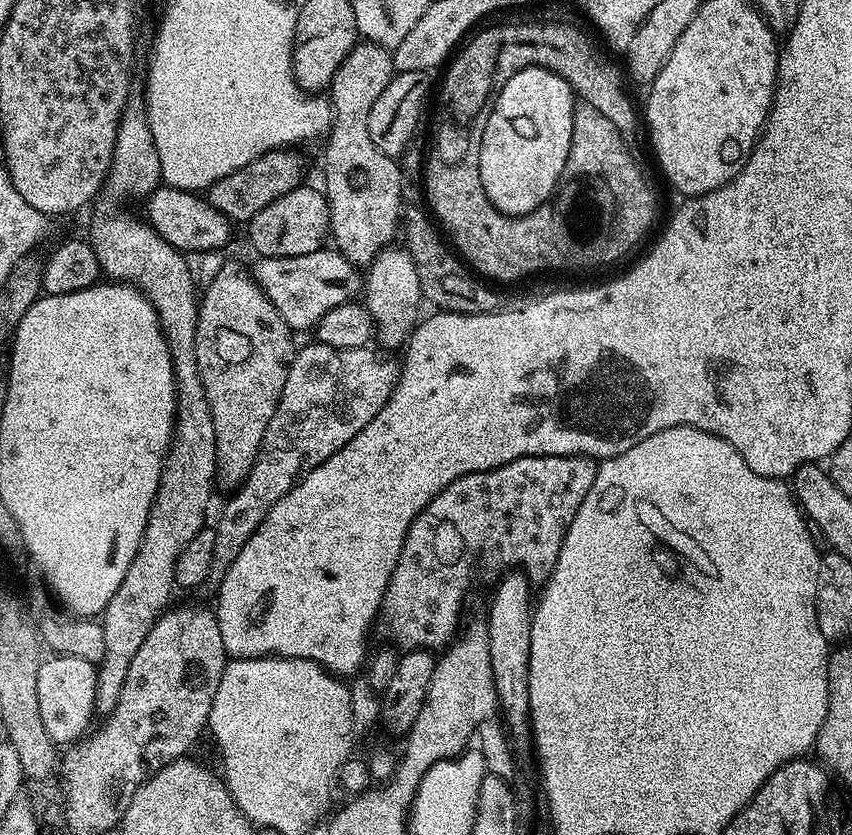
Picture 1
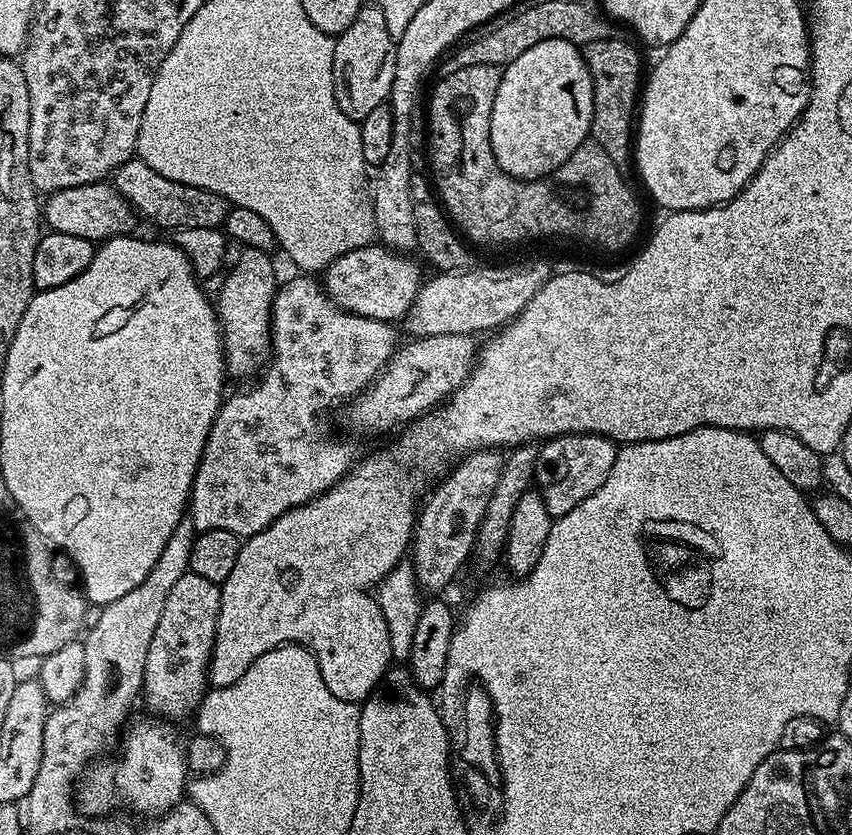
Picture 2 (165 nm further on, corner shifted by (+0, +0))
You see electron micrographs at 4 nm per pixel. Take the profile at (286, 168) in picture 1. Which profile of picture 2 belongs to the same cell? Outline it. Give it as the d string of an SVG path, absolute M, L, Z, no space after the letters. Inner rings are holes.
M139 158L126 161L114 173L114 186L128 200L132 211L144 216L152 224L160 228L175 230L190 226L206 226L220 228L228 216L229 203L210 190L202 190L198 186L190 186L182 182L174 182L170 178L162 178L158 170L150 170L146 162Z

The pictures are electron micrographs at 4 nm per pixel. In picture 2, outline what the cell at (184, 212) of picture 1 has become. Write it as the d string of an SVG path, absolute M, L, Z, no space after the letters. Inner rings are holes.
M108 182L70 186L70 190L58 190L51 193L42 204L42 220L53 232L75 234L77 238L86 238L93 242L103 242L111 236L123 236L131 233L138 221L137 213L132 211L128 200L115 186Z

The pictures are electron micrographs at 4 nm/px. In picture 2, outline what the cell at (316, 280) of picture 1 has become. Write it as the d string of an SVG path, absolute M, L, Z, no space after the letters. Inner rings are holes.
M379 242L367 244L358 250L350 250L345 256L339 256L334 262L330 262L324 269L324 290L339 308L348 312L375 320L403 321L422 283L421 261L411 260L410 257L411 255L403 252L385 248Z

